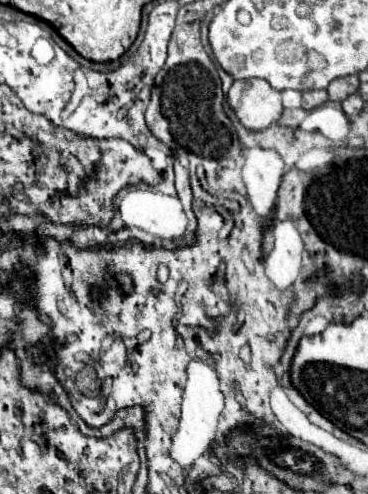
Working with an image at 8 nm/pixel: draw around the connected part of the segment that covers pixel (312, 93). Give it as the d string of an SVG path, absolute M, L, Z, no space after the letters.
M308 90L302 94L302 108L304 110L312 110L320 104L324 104L328 100L328 92L326 90Z

